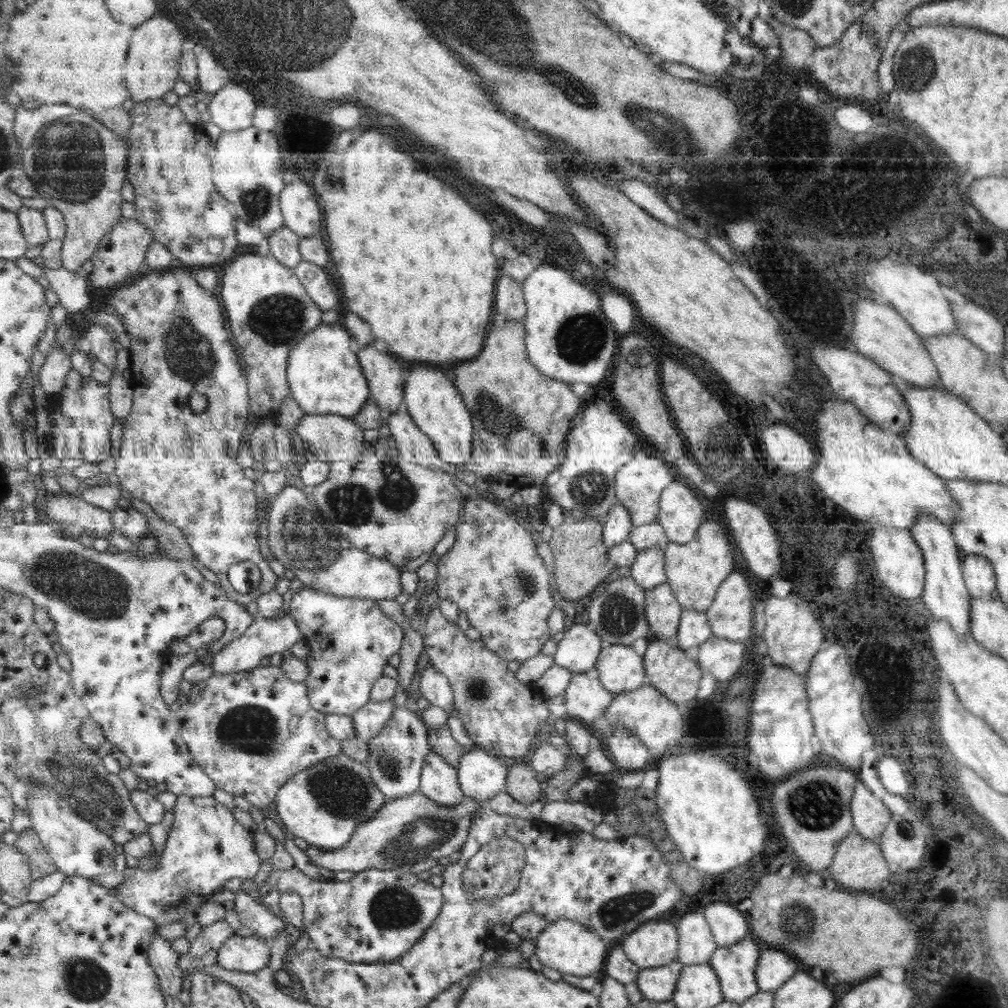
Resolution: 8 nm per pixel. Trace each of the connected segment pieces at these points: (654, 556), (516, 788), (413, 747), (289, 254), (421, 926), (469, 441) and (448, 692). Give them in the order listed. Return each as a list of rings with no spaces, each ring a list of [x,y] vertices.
[[[651,547],[637,554],[637,558],[630,568],[631,575],[644,589],[654,589],[667,581],[665,564],[665,549]]]
[[[528,760],[512,765],[506,781],[507,792],[521,803],[546,801],[545,784],[537,778],[537,771]]]
[[[406,708],[396,709],[394,718],[386,724],[387,727],[383,728],[381,734],[367,741],[369,754],[365,764],[371,769],[377,787],[386,795],[385,802],[389,802],[393,799],[408,798],[420,791],[425,759],[431,753],[431,744],[429,744],[431,730],[423,720],[417,718],[415,712]]]
[[[284,225],[280,230],[268,236],[270,254],[277,257],[277,260],[285,266],[295,270],[295,267],[303,261],[300,252],[301,240],[302,238],[292,228]]]
[[[293,866],[289,870],[271,871],[267,880],[260,884],[260,894],[263,896],[279,890],[282,893],[297,892],[302,896],[304,931],[313,939],[314,948],[319,949],[325,956],[365,964],[393,962],[407,954],[436,924],[445,904],[441,887],[433,886],[427,879],[417,878],[415,873],[404,867],[389,870],[372,868],[355,873],[347,882],[341,882],[336,878],[313,880]]]
[[[419,363],[408,371],[405,403],[413,421],[433,439],[445,463],[453,464],[459,469],[472,460],[474,443],[472,412],[469,412],[463,393],[457,388],[455,380],[451,380],[440,367],[435,368],[435,365]]]
[[[431,664],[418,674],[418,694],[425,698],[431,706],[441,709],[454,702],[454,693],[448,677],[438,672]]]

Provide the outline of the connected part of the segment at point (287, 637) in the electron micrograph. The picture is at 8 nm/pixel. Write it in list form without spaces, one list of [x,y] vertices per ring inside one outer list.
[[[281,614],[273,618],[257,615],[256,622],[241,638],[233,640],[220,652],[213,654],[212,668],[216,674],[249,671],[259,667],[261,660],[265,657],[273,656],[273,654],[285,656],[301,640],[305,640],[305,633],[301,631],[301,627],[293,615]]]

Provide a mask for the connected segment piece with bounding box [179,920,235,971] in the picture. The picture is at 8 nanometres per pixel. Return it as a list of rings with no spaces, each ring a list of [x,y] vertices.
[[[225,921],[217,922],[209,927],[203,927],[199,936],[191,941],[187,954],[181,955],[179,968],[181,970],[199,969],[205,966],[215,966],[219,960],[219,950],[223,948],[228,937],[235,935],[235,930]]]

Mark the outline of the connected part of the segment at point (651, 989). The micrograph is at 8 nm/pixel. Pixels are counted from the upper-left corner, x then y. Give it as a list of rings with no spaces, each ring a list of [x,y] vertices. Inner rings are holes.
[[[675,960],[669,966],[641,968],[636,982],[637,988],[649,1000],[658,1003],[671,1001],[677,991],[681,970],[685,967],[681,961]]]

